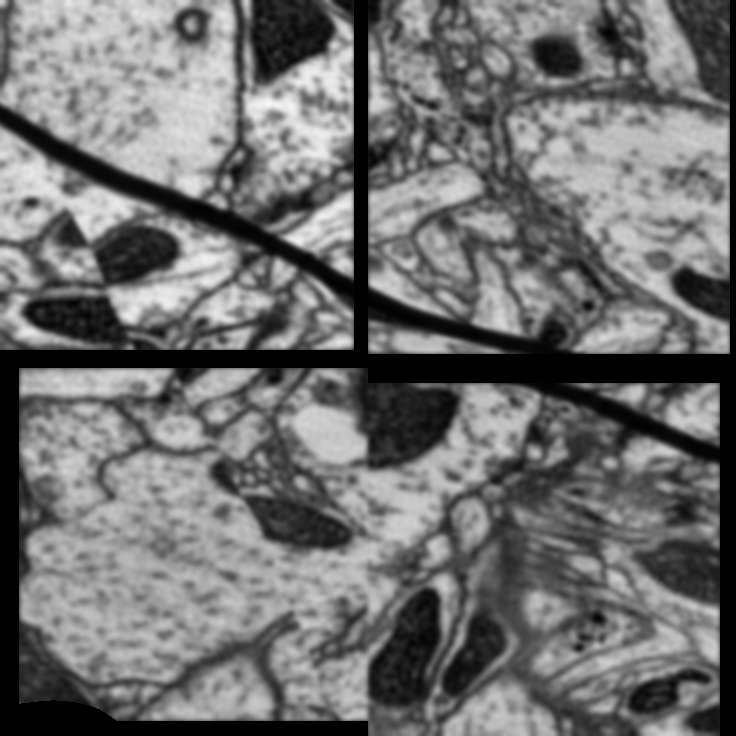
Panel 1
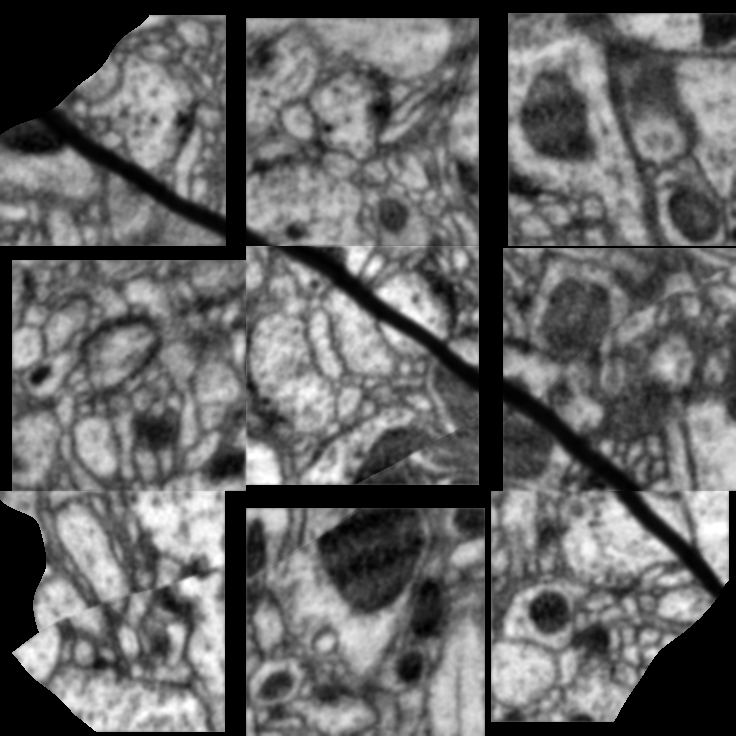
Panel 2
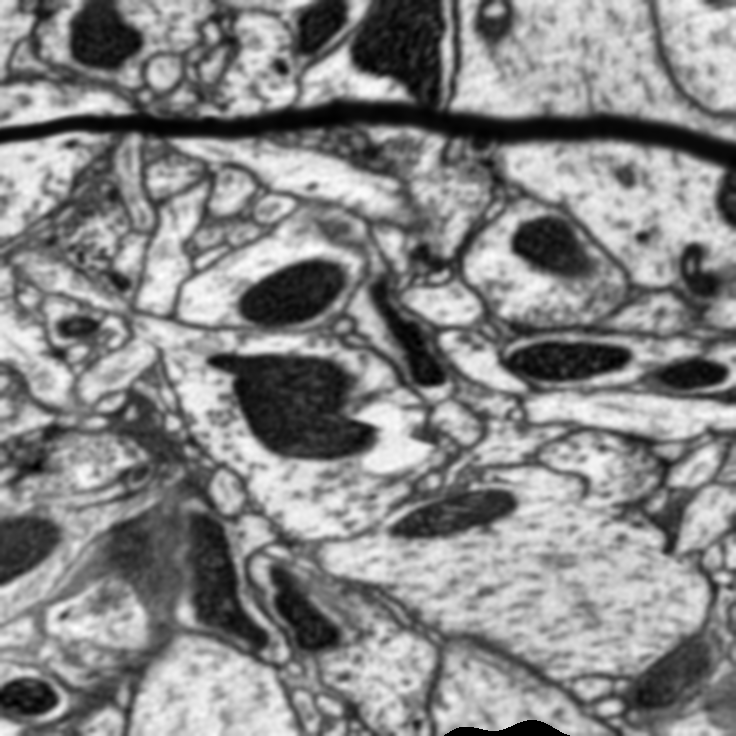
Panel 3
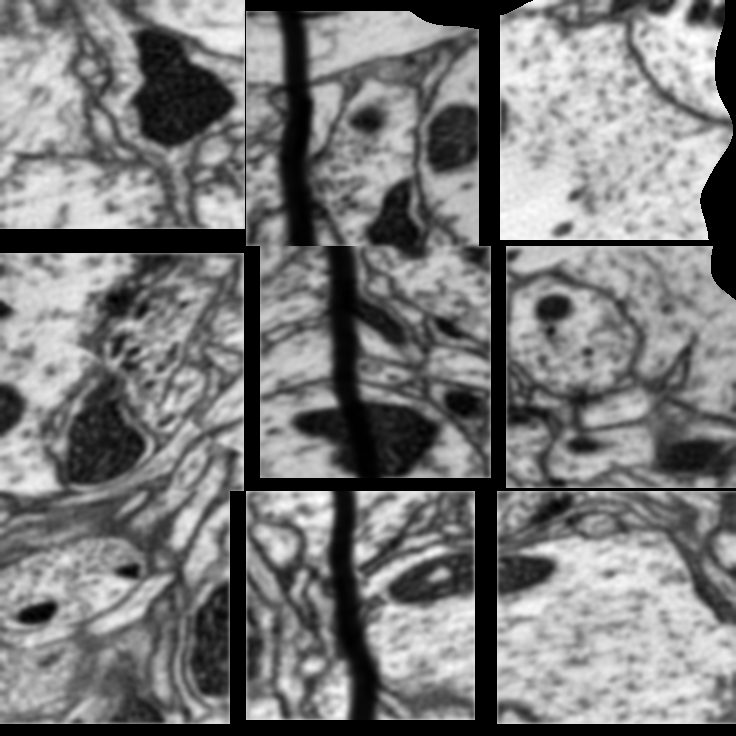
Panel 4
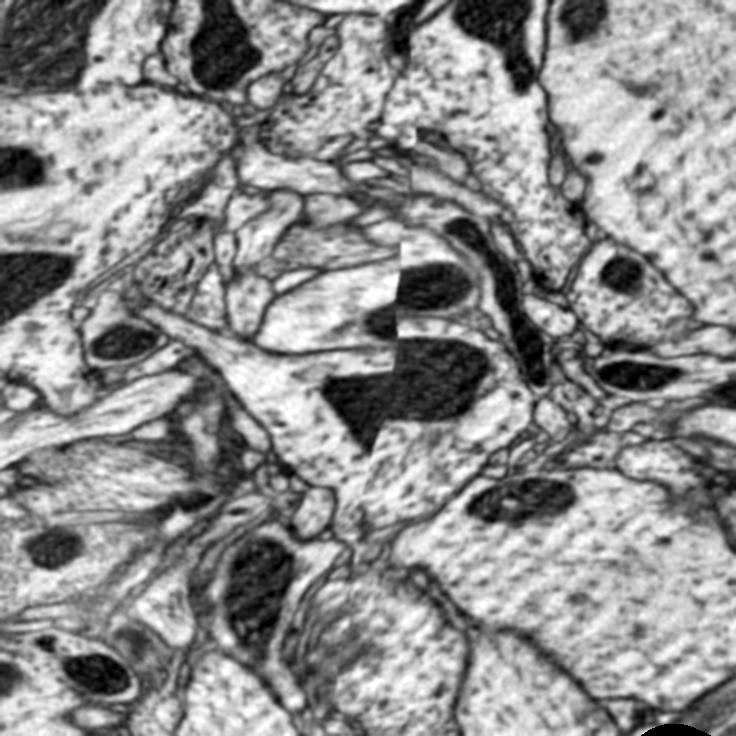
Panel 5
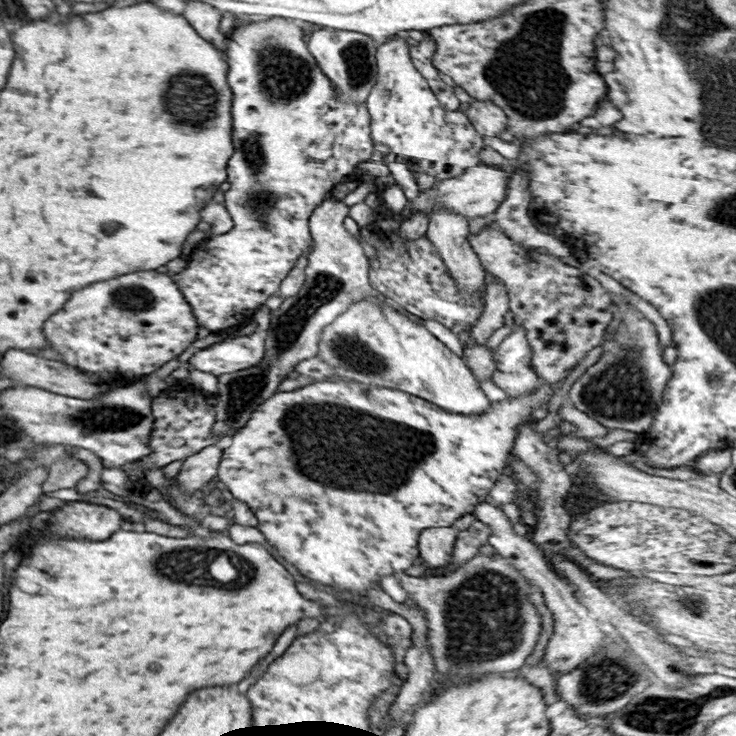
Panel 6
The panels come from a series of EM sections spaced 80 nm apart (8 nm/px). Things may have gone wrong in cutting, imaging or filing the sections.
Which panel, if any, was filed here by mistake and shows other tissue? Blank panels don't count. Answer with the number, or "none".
2

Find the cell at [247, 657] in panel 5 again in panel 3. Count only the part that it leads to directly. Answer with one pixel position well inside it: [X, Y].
[212, 553]

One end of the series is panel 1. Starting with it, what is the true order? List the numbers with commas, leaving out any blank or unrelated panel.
1, 3, 5, 6, 4

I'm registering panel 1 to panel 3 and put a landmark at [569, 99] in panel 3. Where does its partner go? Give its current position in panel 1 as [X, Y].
[107, 113]

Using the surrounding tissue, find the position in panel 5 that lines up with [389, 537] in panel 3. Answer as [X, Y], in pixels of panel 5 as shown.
[454, 520]

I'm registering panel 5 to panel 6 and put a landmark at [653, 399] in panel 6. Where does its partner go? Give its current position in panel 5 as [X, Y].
[87, 344]

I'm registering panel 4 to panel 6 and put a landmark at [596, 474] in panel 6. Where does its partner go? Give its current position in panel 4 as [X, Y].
[121, 504]

